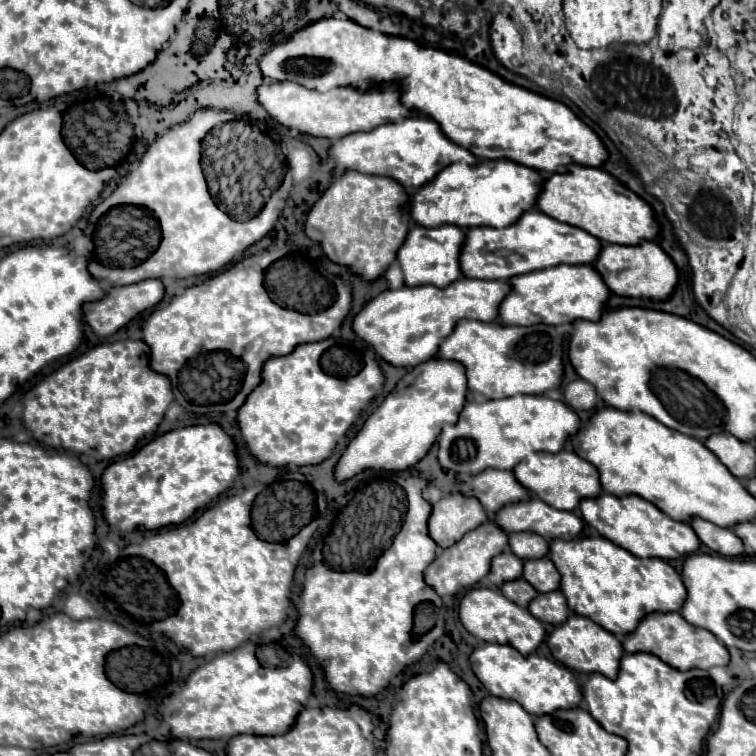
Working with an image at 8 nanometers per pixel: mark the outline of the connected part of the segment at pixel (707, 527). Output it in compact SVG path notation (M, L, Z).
M693 518L691 528L699 536L699 540L713 552L723 554L723 556L741 556L743 554L743 542L729 528L719 528L703 518Z

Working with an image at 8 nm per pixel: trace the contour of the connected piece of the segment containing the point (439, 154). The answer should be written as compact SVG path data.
M409 116L391 124L383 124L371 132L347 134L329 146L329 160L335 162L333 178L343 176L349 170L357 170L363 174L389 176L397 180L405 188L419 188L427 184L443 166L451 162L475 164L477 158L463 146L457 146L449 138L443 136L437 122L427 116Z

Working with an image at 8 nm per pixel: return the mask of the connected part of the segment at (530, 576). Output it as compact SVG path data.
M545 556L539 560L525 560L523 578L535 586L537 592L553 592L559 590L559 572L555 564Z

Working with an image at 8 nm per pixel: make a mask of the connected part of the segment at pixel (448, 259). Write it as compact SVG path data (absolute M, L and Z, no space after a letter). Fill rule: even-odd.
M415 226L403 246L397 252L397 262L403 270L405 284L407 286L423 286L423 284L433 284L433 286L449 286L455 282L455 278L461 278L459 270L459 246L463 244L465 232L459 226L439 226L439 228L423 228Z

